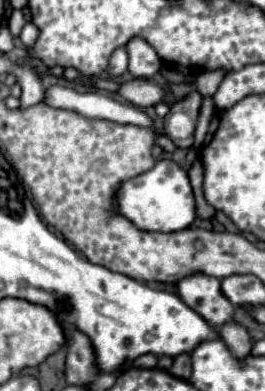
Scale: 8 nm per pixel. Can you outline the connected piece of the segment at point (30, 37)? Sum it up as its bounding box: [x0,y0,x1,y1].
[20,23,38,47]

